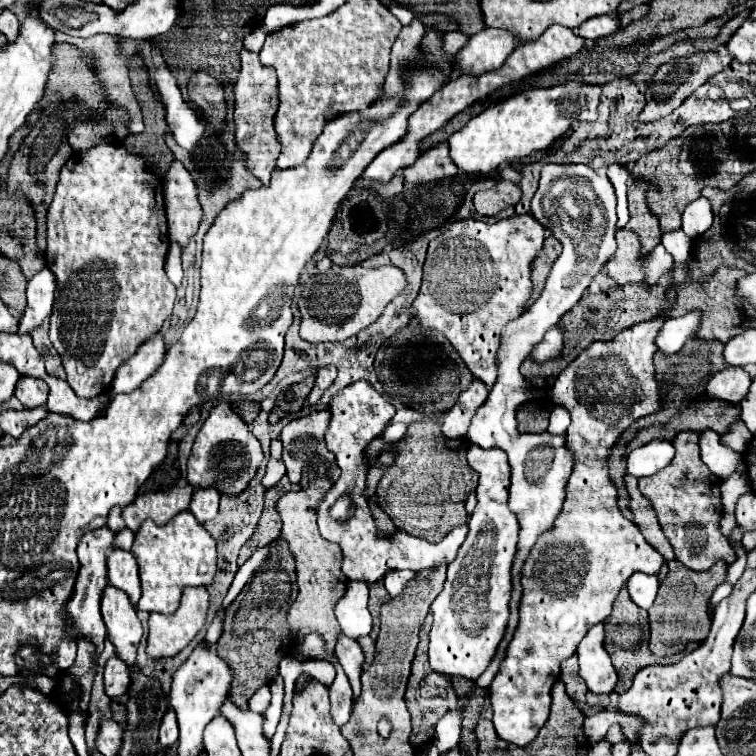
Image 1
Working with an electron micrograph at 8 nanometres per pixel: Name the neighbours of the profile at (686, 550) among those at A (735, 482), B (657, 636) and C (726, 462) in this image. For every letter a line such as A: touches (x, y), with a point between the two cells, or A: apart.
A: touches (720, 498)
B: touches (700, 570)
C: touches (704, 462)

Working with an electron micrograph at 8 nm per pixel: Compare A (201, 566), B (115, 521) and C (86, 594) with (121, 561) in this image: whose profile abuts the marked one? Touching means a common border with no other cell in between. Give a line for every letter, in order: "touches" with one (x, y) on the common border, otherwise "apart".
A: touches (138, 575)
B: apart
C: touches (106, 565)

